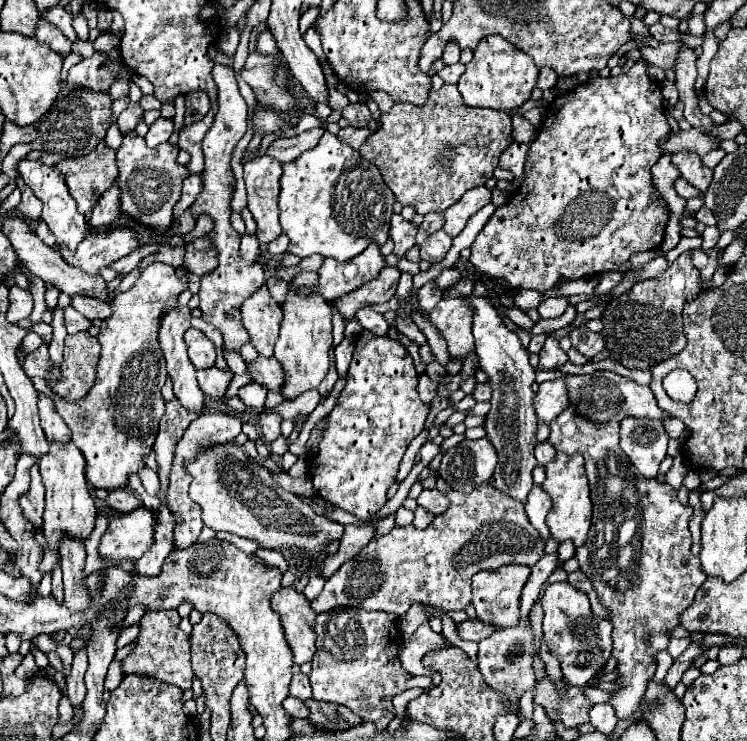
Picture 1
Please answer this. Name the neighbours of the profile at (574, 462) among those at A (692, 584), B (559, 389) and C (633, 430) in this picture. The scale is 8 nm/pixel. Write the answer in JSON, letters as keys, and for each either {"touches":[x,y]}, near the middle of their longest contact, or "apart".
{"A":{"touches":[589,490]},"B":"apart","C":"apart"}

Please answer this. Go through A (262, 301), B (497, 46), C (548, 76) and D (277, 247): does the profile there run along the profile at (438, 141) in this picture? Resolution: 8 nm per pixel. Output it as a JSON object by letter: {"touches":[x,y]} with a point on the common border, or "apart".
{"A":"apart","B":{"touches":[478,107]},"C":"apart","D":"apart"}

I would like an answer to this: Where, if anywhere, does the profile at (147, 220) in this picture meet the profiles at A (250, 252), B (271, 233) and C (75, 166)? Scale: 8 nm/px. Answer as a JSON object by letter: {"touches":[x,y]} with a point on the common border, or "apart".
{"A":"apart","B":"apart","C":{"touches":[116,166]}}

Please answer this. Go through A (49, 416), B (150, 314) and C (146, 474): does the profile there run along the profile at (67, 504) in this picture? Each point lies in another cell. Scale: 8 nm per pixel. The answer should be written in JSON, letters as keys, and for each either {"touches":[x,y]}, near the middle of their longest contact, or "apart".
{"A":{"touches":[61,443]},"B":{"touches":[84,461]},"C":"apart"}

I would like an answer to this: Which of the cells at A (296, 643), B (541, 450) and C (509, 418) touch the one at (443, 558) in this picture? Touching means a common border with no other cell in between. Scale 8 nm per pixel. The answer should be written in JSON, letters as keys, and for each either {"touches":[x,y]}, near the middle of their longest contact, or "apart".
{"A":{"touches":[312,608]},"B":"apart","C":{"touches":[505,493]}}

